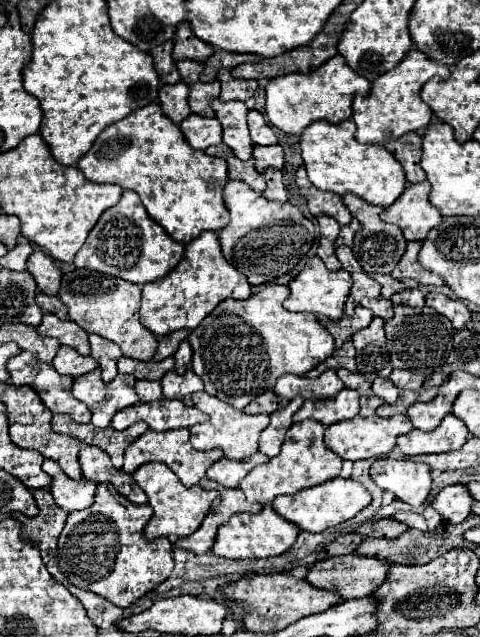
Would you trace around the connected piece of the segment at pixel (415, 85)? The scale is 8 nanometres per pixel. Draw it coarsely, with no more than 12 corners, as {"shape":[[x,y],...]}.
{"shape":[[419,50],[355,94],[361,144],[383,144],[429,126],[419,92],[447,66]]}

